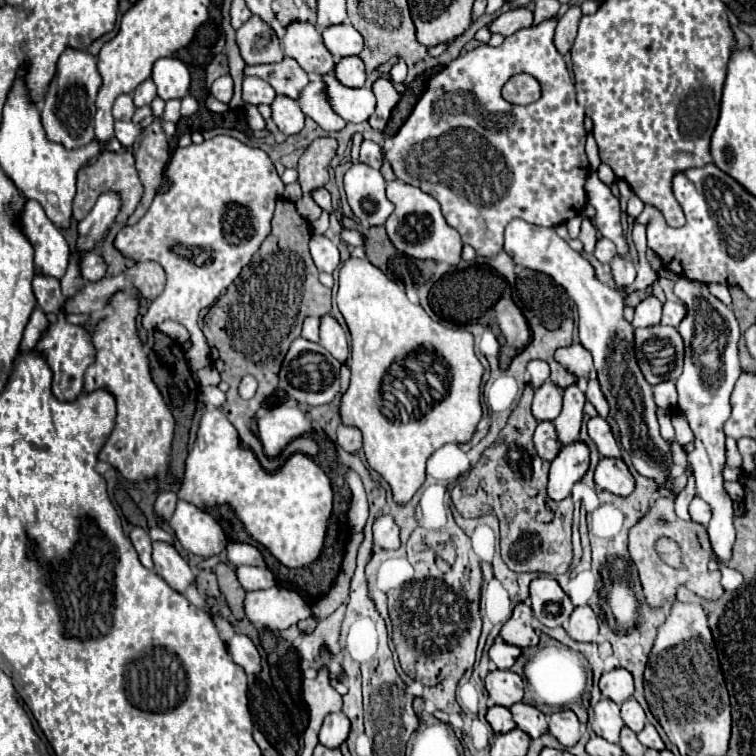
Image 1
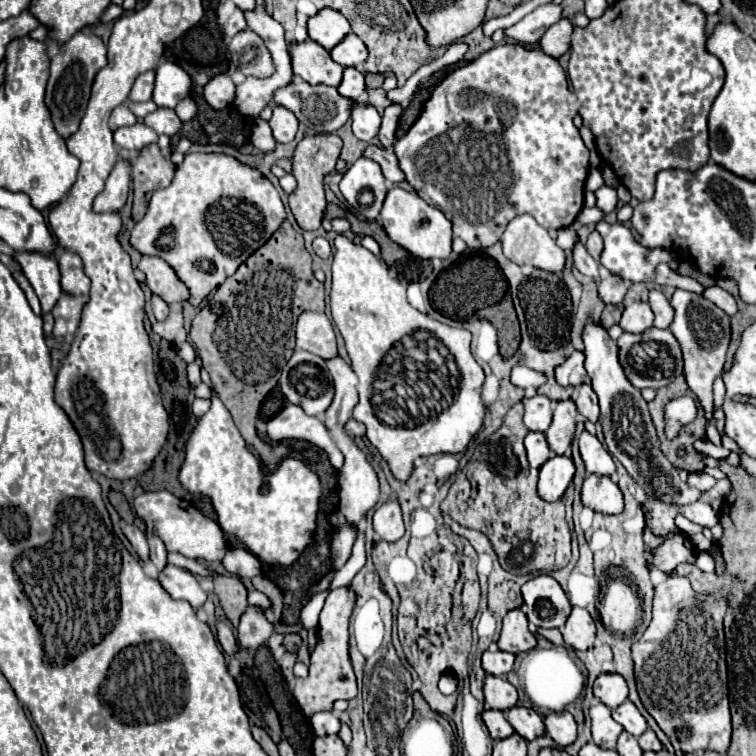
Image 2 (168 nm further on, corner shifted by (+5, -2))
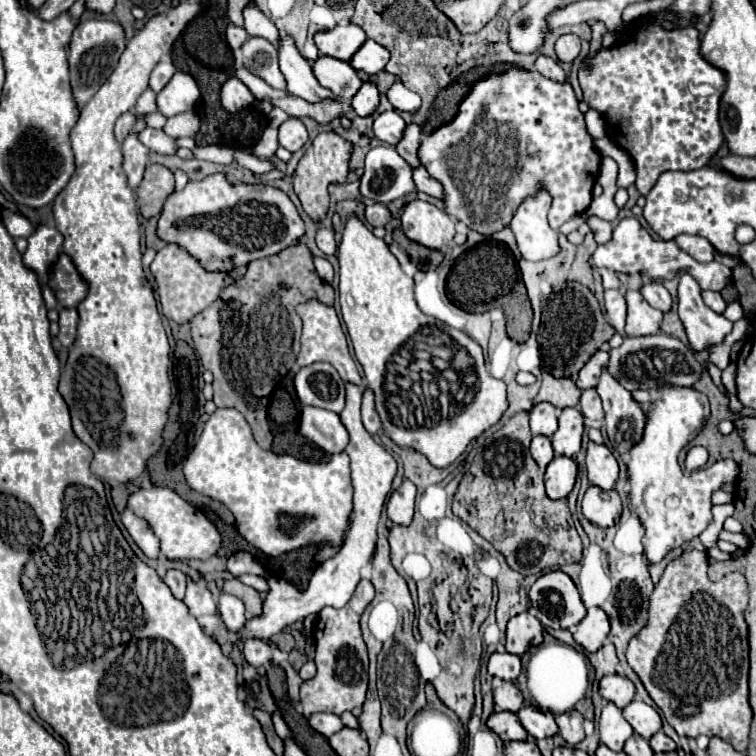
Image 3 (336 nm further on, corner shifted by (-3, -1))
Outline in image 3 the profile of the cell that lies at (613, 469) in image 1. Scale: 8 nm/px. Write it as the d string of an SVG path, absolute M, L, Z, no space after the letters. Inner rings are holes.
M590 487L582 499L584 517L598 527L612 527L618 523L622 513L620 495L612 491L600 491L600 487Z

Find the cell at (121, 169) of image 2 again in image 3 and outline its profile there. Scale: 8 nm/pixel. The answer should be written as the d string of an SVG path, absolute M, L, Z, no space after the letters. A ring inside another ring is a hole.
M136 115L136 123L130 131L130 135L124 139L124 145L122 145L122 151L124 151L124 171L128 175L128 185L132 189L138 187L142 175L144 175L144 169L146 169L146 163L148 163L148 147L144 147L140 141L138 141L138 133L146 129L146 115Z

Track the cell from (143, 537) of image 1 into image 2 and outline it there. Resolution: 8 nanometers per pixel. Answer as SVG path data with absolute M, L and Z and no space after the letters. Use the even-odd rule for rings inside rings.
M126 524L126 526L122 528L122 532L124 532L124 536L130 540L130 544L132 544L134 552L138 554L138 558L140 558L142 562L148 562L150 558L148 558L148 542L146 542L146 534L144 534L138 526L134 526L134 524Z

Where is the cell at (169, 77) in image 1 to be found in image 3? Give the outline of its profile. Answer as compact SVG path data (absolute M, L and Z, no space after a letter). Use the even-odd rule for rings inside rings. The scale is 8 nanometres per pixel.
M176 71L168 87L164 87L156 95L156 107L164 117L174 117L178 113L192 111L198 97L200 97L200 91L196 81L190 75Z

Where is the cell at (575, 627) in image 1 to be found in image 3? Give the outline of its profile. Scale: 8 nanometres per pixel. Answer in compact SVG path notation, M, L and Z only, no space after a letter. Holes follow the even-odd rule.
M590 607L588 615L572 629L572 633L574 633L574 641L578 645L582 645L586 651L594 653L604 645L604 639L610 633L610 619L602 609Z

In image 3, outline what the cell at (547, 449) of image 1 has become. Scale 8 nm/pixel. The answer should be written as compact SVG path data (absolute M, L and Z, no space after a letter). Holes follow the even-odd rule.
M536 435L536 437L532 439L530 453L532 453L532 457L534 457L534 461L538 463L540 469L544 469L544 467L554 459L552 443L550 443L548 437L542 437L542 435Z

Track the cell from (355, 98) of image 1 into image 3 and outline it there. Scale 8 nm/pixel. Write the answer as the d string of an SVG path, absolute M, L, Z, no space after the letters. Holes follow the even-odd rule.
M386 111L386 113L380 113L372 125L374 129L374 135L390 145L396 145L402 135L404 135L404 129L406 129L406 121L400 117L400 113L396 111Z

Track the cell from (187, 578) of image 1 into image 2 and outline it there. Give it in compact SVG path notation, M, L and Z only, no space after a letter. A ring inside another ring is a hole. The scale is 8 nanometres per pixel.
M166 564L164 570L160 570L158 574L158 582L174 600L186 600L192 604L192 608L200 608L206 600L206 592L198 586L196 578L184 568Z

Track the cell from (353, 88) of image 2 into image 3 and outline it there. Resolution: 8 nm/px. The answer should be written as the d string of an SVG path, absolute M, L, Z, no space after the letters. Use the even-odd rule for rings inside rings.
M364 83L362 89L354 95L354 99L350 101L352 109L356 111L356 115L360 117L370 117L378 105L380 105L380 93L378 87L374 83Z

